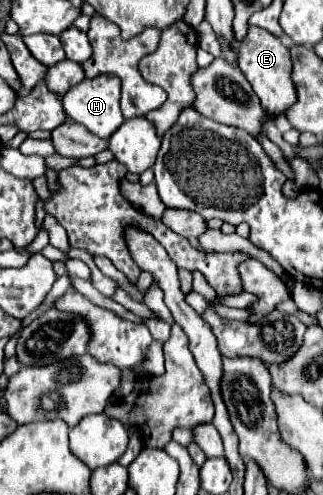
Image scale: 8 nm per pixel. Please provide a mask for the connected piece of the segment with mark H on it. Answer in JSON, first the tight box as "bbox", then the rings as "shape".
{"bbox":[62,76,124,140],"shape":[[[96,76],[96,78],[86,78],[76,88],[70,88],[68,94],[62,98],[66,116],[74,122],[80,122],[88,128],[88,132],[108,140],[112,132],[124,122],[124,116],[120,112],[120,78],[118,76]]]}

